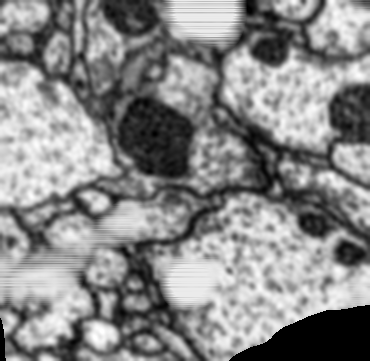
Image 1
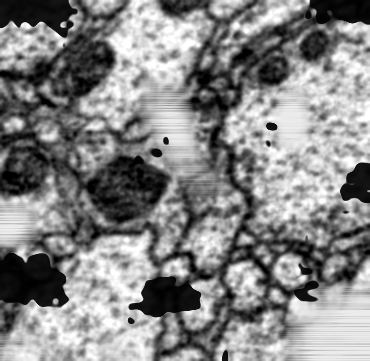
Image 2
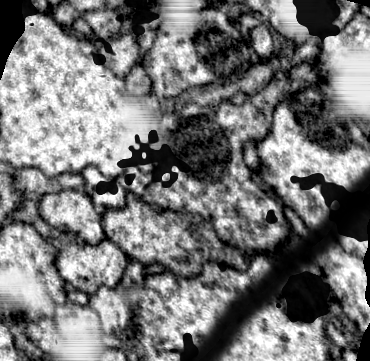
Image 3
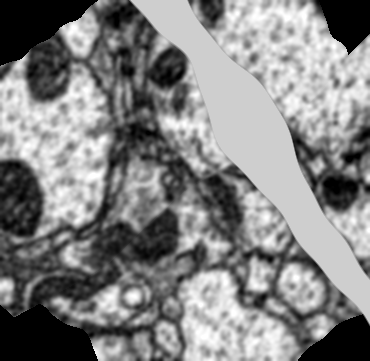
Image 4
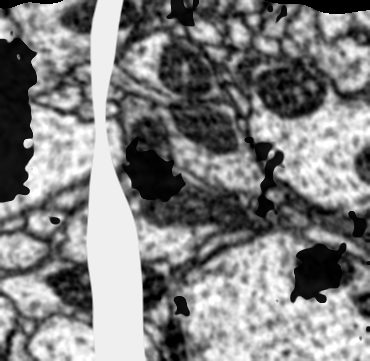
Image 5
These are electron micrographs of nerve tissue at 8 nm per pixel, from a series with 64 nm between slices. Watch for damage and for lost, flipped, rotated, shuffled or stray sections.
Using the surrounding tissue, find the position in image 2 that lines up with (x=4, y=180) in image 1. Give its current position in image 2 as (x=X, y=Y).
(x=126, y=348)

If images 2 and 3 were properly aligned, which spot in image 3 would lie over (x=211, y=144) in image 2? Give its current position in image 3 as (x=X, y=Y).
(x=249, y=249)

